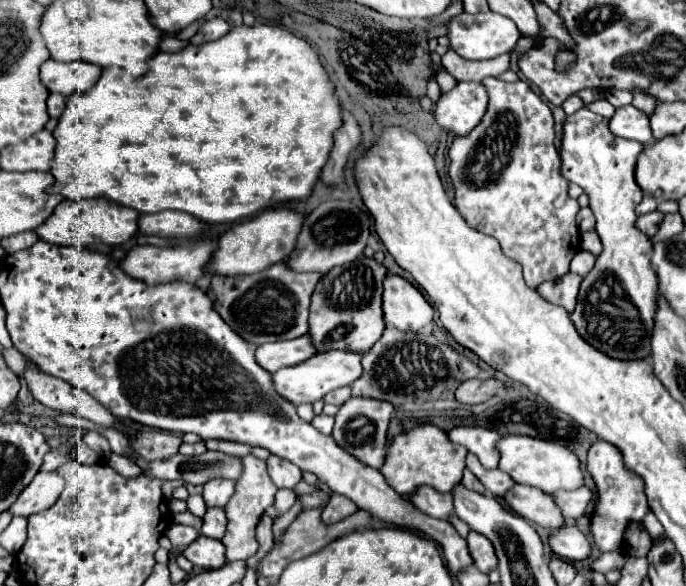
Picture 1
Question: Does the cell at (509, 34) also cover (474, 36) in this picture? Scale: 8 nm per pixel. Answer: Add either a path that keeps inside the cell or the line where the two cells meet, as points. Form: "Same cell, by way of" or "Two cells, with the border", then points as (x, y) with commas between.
Same cell, by way of (491, 39)

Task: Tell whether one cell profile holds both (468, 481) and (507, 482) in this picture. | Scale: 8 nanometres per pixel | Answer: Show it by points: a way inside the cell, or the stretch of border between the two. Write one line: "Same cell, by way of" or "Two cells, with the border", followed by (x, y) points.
Two cells, with the border (466, 469), (469, 469), (471, 472), (473, 472), (475, 476), (477, 476), (479, 480), (481, 480), (483, 486), (485, 486), (486, 488), (486, 493)

